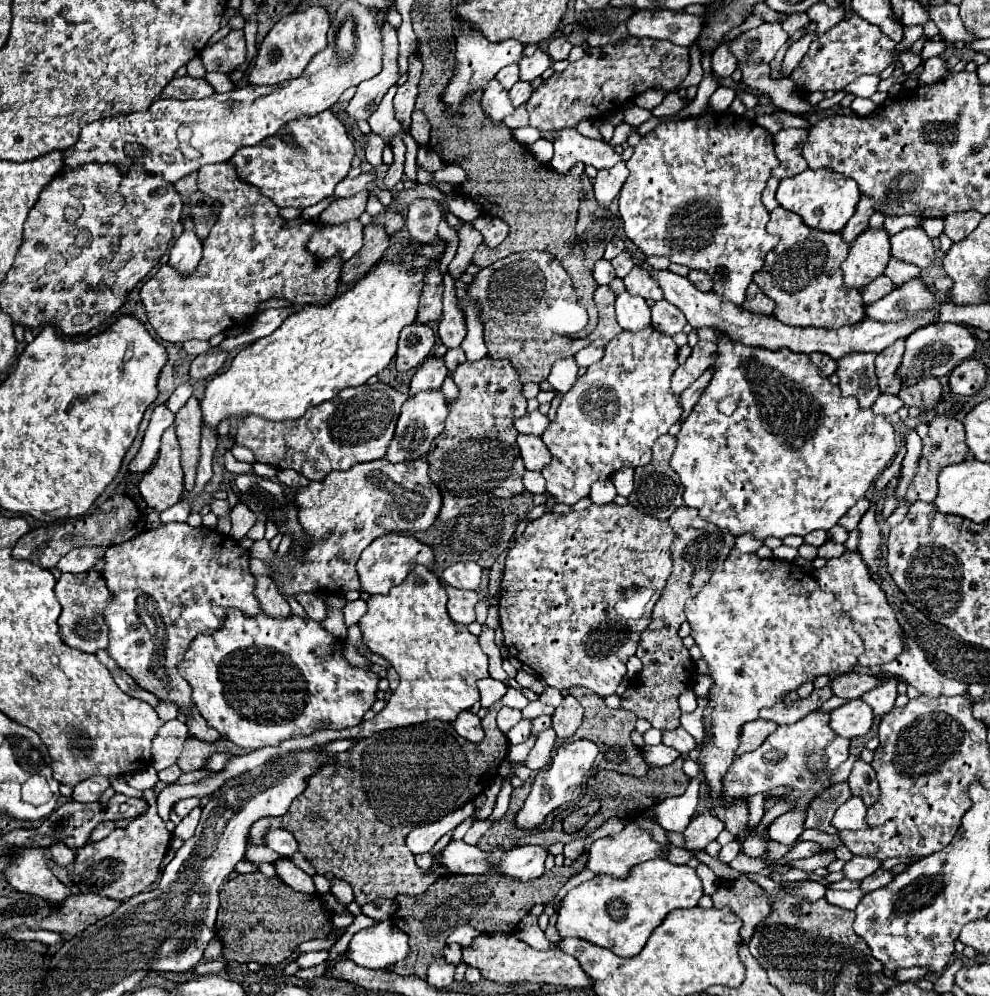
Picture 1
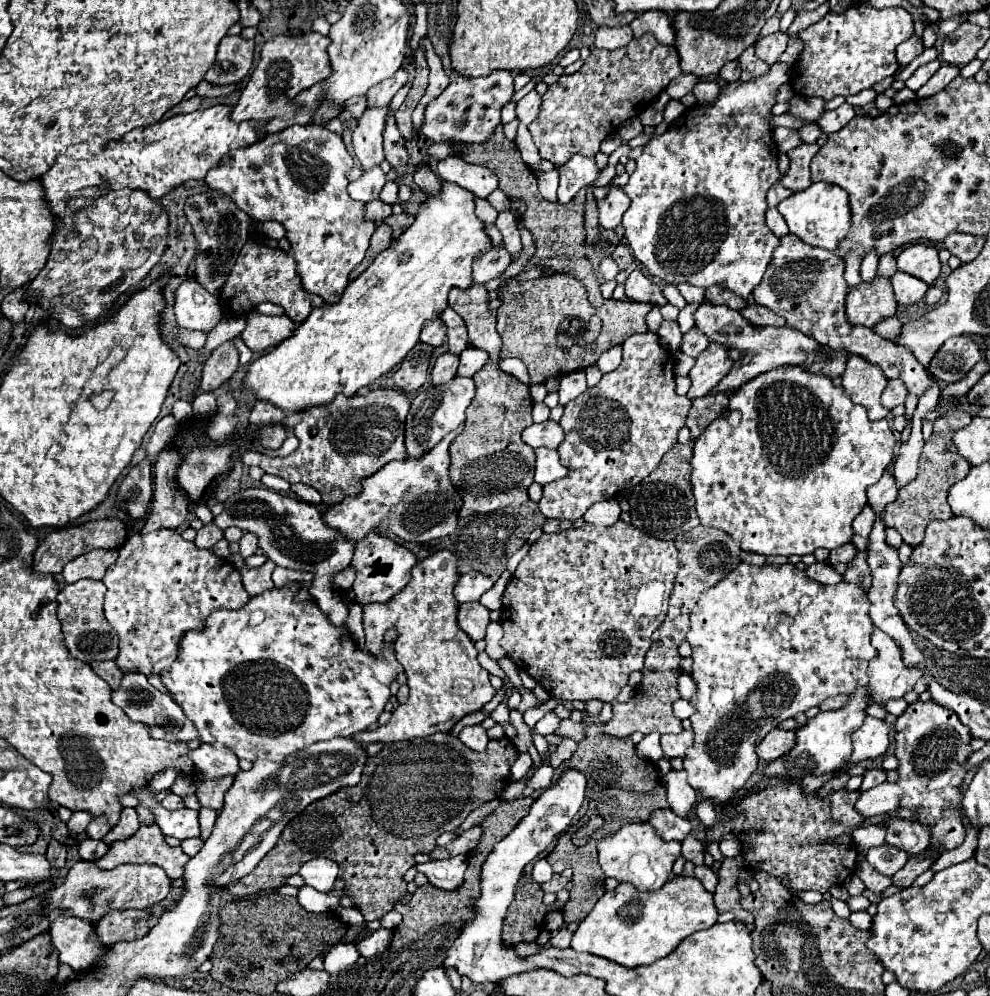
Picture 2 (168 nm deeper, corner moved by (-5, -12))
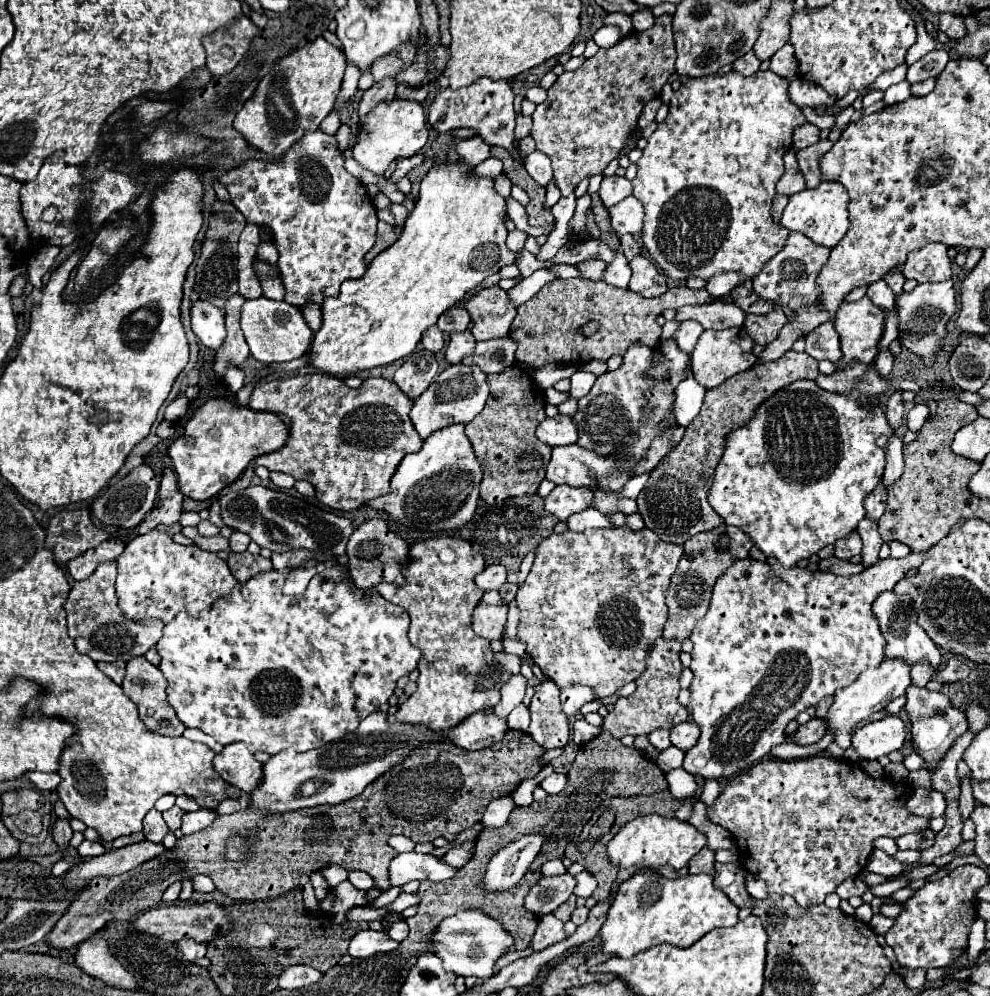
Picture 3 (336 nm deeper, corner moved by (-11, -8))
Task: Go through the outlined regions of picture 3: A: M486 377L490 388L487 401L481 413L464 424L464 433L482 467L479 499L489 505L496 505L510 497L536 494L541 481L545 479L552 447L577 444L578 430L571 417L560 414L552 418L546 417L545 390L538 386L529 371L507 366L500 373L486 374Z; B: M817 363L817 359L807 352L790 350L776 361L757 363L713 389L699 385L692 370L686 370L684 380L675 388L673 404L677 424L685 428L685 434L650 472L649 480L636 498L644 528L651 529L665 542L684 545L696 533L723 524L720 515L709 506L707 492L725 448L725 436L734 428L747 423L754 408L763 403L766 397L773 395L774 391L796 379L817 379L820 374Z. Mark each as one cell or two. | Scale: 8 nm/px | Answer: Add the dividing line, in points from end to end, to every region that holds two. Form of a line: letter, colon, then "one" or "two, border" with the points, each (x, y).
A: two, border (546, 417), (536, 427), (534, 434), (551, 447)
B: two, border (706, 389), (700, 409), (686, 428)

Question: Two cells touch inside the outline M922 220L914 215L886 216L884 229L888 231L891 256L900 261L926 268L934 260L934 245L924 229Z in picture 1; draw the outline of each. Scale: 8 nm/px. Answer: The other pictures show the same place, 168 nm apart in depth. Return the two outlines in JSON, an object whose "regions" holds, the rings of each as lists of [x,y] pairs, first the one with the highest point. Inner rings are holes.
{"regions":[[[[894,215],[886,216],[886,221],[884,221],[884,229],[888,231],[889,236],[902,231],[904,228],[919,227],[922,224],[922,220],[914,215]]],[[[922,226],[904,228],[890,236],[891,256],[900,261],[926,268],[934,260],[934,245]]]]}

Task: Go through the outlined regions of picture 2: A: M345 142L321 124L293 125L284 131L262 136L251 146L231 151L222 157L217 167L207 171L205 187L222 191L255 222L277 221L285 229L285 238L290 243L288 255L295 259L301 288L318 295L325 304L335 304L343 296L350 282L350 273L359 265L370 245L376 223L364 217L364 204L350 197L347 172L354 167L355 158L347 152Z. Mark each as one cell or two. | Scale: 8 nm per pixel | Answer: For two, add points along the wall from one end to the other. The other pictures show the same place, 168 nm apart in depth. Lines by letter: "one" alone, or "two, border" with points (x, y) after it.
A: one

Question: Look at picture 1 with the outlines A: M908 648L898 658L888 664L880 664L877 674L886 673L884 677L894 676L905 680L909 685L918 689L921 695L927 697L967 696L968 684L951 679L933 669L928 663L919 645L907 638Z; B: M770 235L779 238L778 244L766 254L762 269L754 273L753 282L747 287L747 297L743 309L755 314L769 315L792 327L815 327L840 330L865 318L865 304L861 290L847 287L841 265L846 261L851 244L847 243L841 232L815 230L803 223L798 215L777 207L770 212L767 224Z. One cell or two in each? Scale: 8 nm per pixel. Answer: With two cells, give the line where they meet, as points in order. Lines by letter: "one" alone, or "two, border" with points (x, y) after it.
A: one
B: two, border (753, 282), (773, 301), (773, 315)

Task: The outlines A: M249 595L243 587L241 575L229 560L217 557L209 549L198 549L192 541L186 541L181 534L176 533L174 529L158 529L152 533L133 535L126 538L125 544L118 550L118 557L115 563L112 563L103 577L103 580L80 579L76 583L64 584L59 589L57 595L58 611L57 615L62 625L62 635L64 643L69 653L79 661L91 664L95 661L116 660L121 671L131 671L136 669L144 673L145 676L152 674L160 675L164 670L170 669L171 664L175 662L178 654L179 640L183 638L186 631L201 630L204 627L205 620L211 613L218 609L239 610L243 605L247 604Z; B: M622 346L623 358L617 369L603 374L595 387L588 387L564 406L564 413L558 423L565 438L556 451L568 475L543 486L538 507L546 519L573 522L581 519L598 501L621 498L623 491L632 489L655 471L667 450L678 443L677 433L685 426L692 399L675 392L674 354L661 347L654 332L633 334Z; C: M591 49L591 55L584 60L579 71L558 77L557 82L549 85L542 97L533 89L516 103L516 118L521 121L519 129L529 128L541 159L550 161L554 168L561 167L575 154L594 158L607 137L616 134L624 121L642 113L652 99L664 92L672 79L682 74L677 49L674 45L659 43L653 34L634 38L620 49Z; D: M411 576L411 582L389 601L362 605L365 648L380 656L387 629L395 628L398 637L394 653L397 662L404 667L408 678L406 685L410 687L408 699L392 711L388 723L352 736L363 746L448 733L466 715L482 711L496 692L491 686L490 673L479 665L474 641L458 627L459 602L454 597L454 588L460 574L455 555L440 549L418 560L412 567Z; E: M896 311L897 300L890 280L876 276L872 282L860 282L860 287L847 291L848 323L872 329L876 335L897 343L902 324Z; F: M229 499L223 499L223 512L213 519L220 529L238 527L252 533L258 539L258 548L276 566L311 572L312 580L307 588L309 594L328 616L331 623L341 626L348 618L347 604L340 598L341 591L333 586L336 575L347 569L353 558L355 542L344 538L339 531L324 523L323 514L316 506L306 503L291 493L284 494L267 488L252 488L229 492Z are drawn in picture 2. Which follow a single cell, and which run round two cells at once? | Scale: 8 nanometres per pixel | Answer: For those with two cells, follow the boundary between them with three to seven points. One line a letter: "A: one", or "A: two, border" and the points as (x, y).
A: two, border (102, 580), (105, 588), (103, 613), (118, 638), (116, 659)
B: one
C: two, border (542, 97), (540, 108), (528, 126)
D: one
E: two, border (895, 314), (882, 318), (871, 328)
F: one

